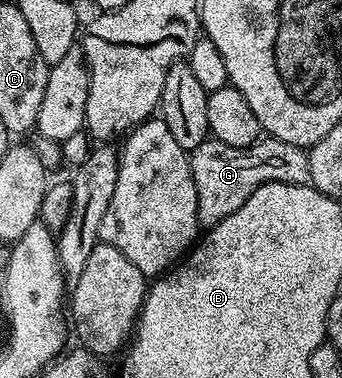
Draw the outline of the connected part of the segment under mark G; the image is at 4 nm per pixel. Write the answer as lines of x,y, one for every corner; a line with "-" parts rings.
209,137
189,152
189,164
199,197
199,221
205,229
235,213
264,183
309,183
308,150
272,137
262,137
250,147
223,145
223,141

